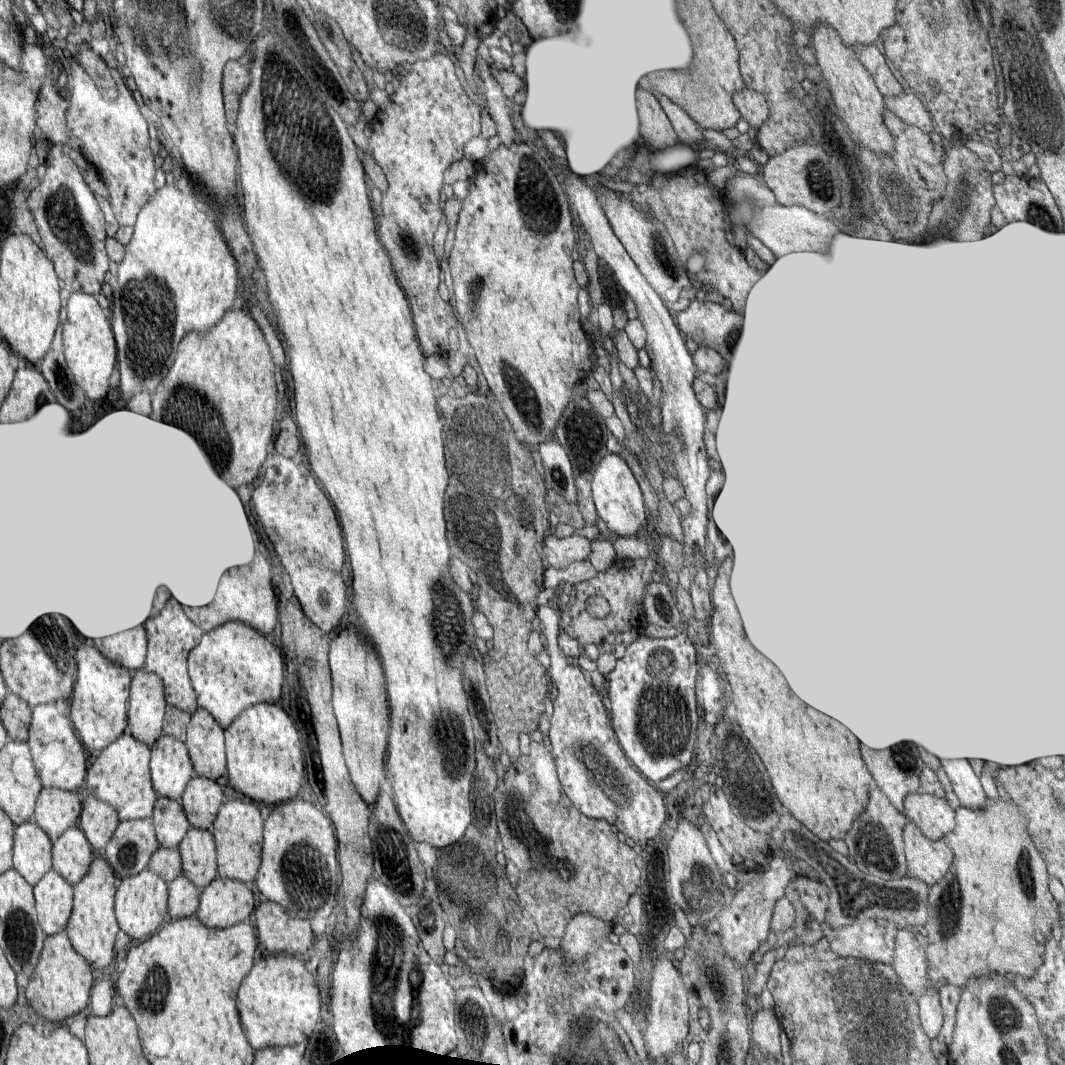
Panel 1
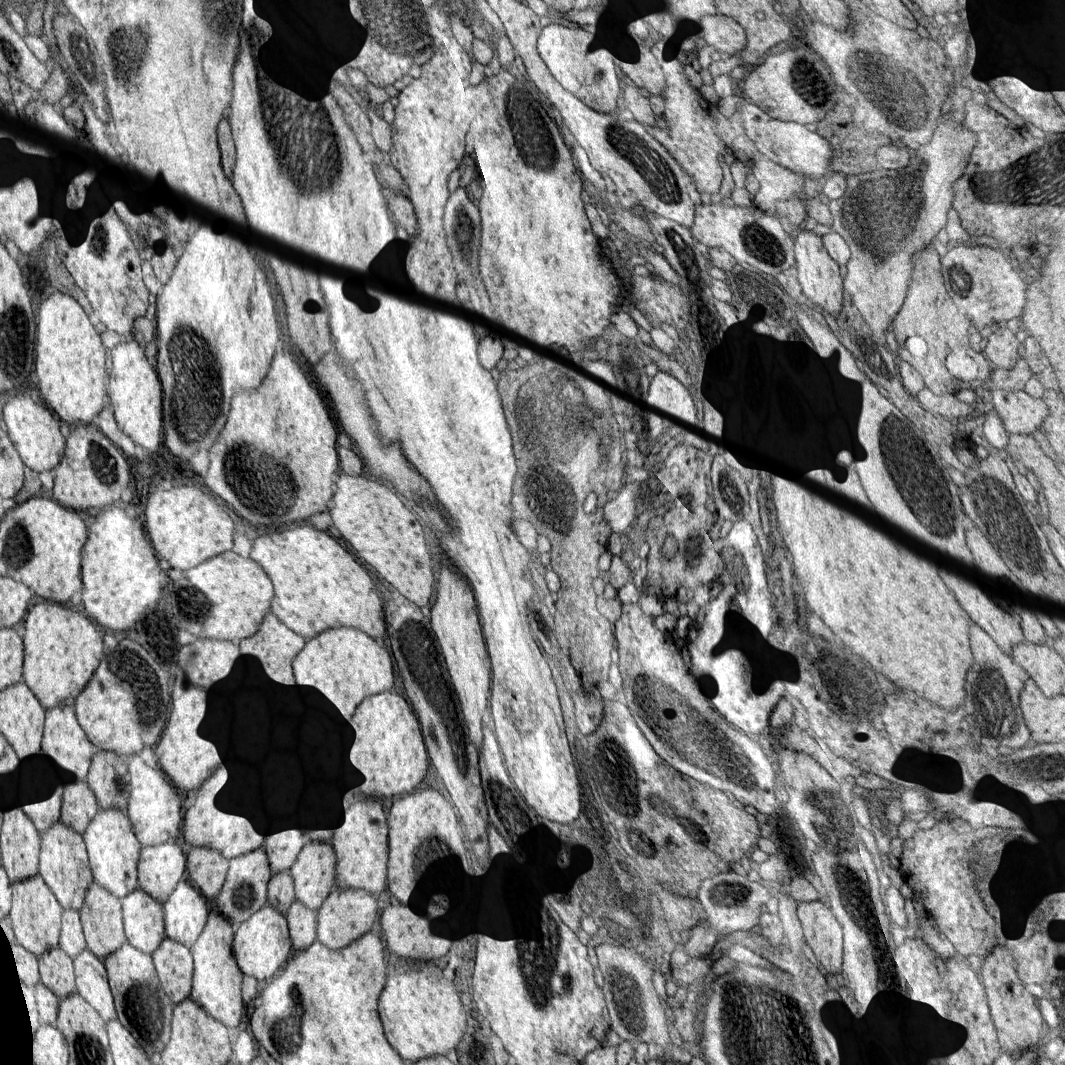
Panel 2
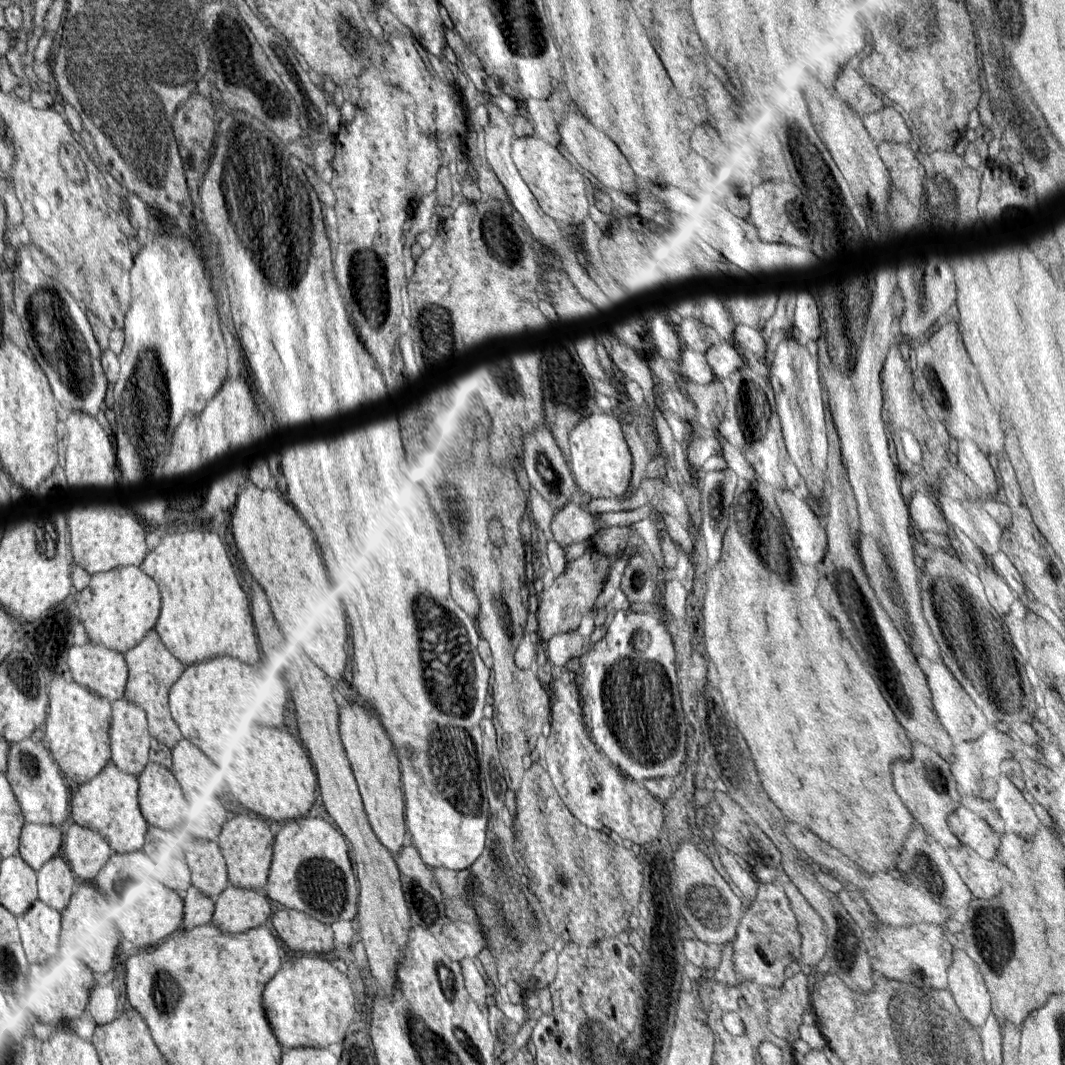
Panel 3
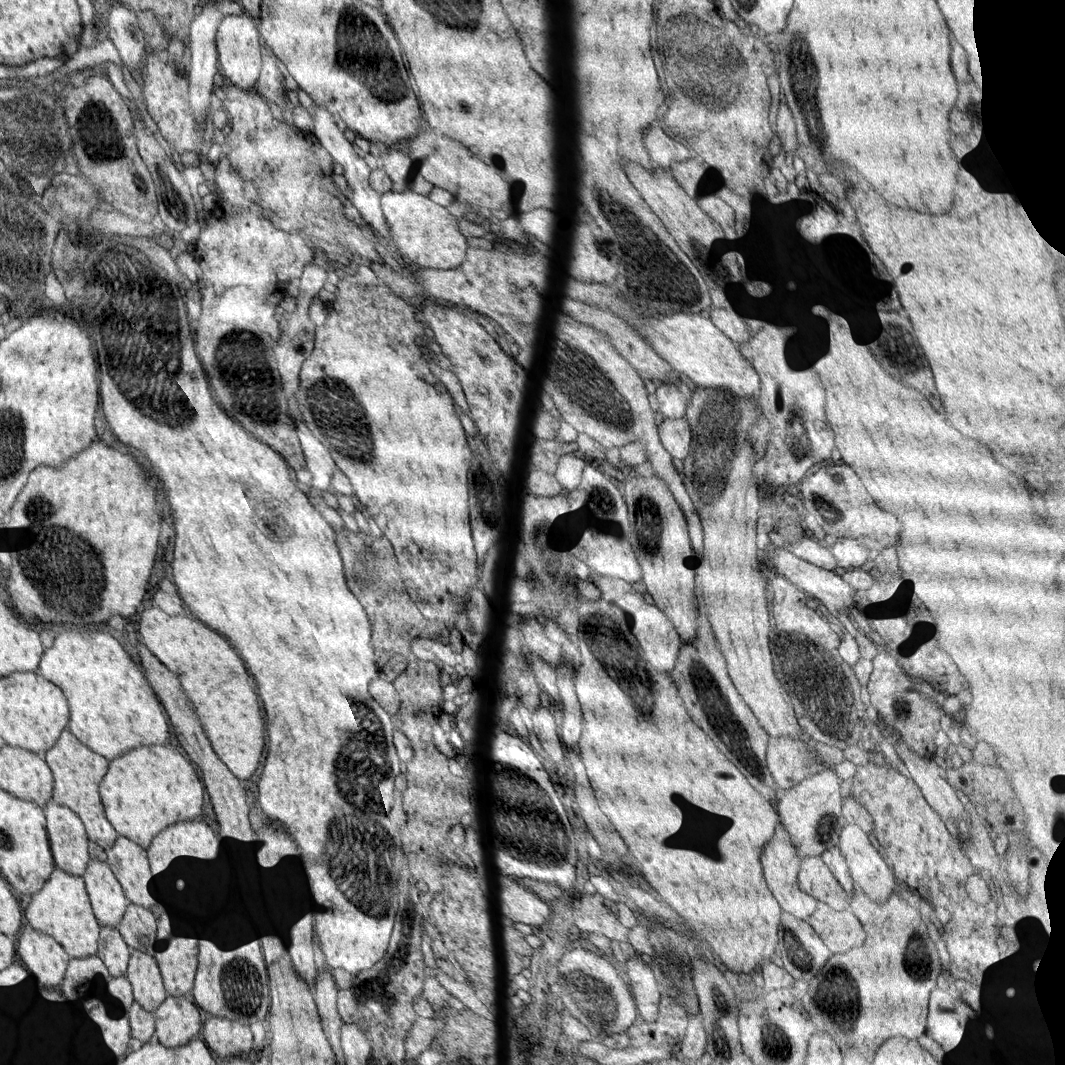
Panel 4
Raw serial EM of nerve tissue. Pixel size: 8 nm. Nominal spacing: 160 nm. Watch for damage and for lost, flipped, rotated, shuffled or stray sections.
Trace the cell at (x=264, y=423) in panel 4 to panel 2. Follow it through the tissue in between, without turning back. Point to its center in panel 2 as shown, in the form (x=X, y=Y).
(x=429, y=138)

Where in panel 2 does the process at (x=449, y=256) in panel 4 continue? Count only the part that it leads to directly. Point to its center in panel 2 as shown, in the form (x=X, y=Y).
(x=576, y=57)

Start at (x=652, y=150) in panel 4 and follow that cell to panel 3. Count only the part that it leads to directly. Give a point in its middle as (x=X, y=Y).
(x=849, y=85)

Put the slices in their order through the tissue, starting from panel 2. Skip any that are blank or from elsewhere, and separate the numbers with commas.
2, 1, 3, 4

